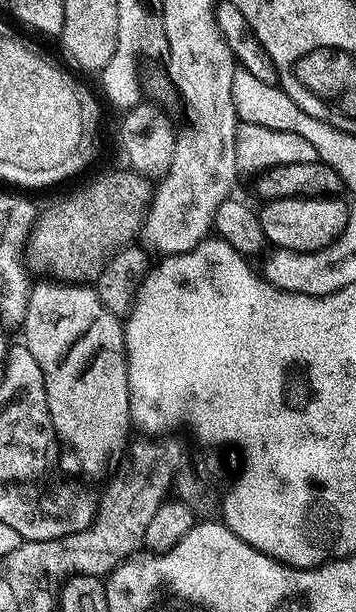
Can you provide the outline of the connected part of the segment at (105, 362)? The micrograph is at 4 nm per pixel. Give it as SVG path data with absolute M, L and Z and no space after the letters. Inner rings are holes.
M59 279L40 281L26 300L21 340L40 363L52 427L65 452L74 456L80 472L102 473L123 456L132 430L124 325L100 303L97 288Z

